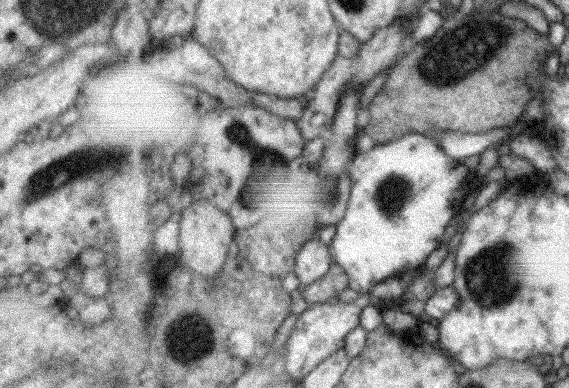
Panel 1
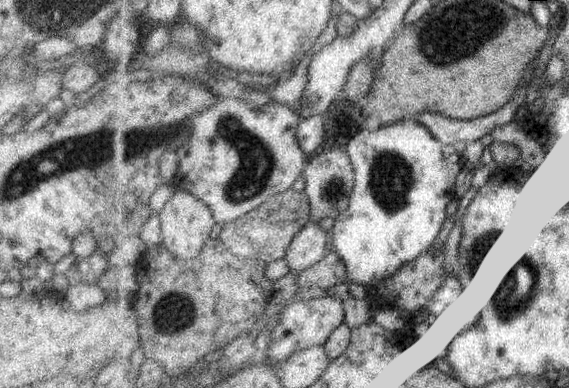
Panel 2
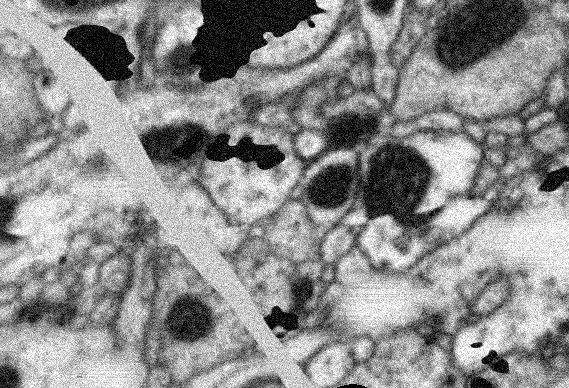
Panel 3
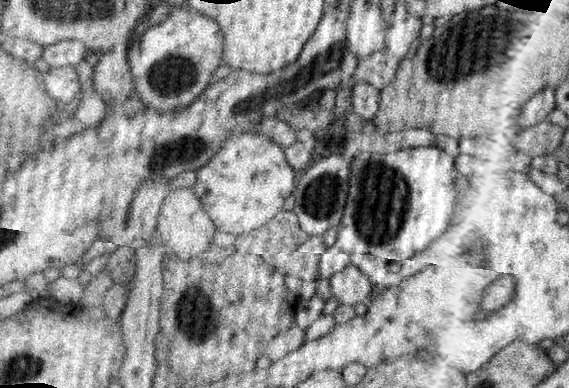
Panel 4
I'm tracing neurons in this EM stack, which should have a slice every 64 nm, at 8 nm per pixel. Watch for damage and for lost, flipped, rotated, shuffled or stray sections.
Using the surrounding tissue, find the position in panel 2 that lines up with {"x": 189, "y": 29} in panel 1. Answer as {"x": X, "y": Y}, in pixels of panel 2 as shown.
{"x": 175, "y": 21}

